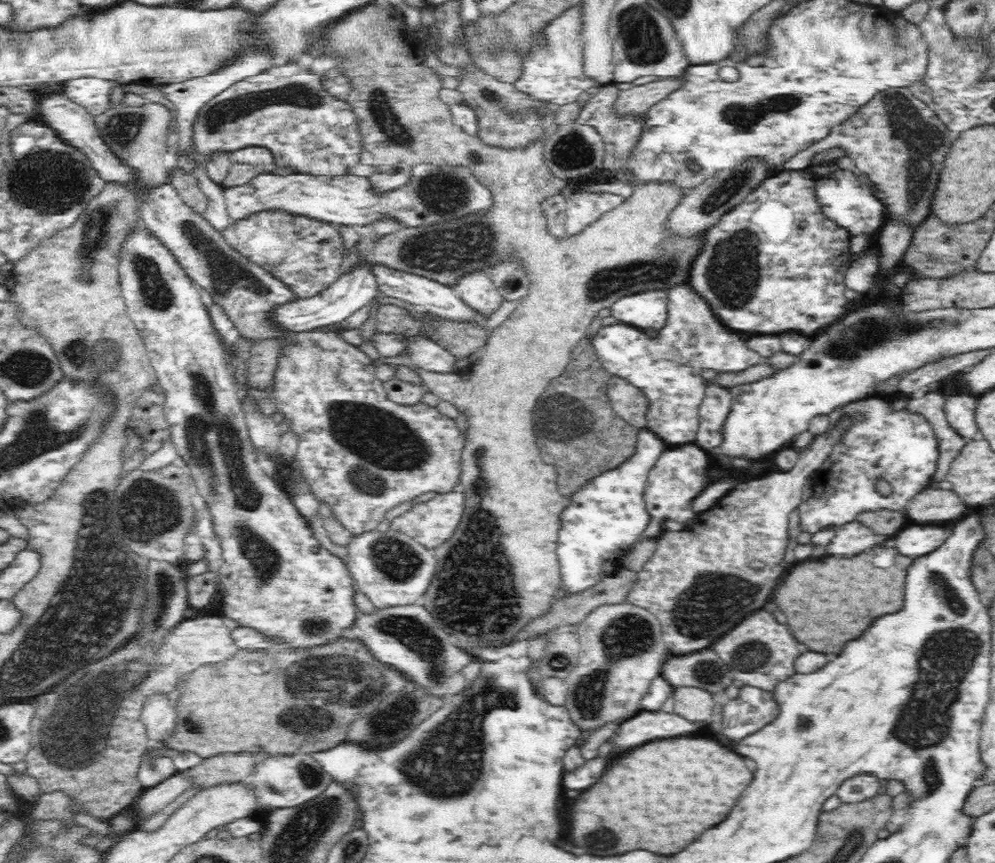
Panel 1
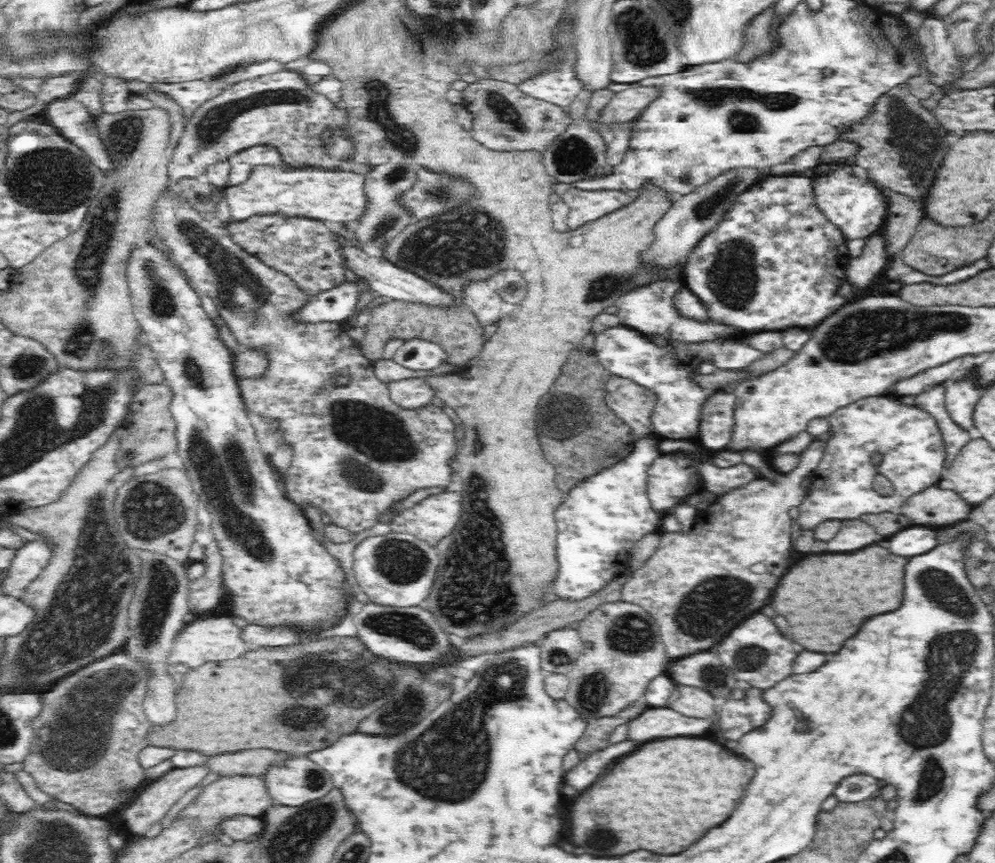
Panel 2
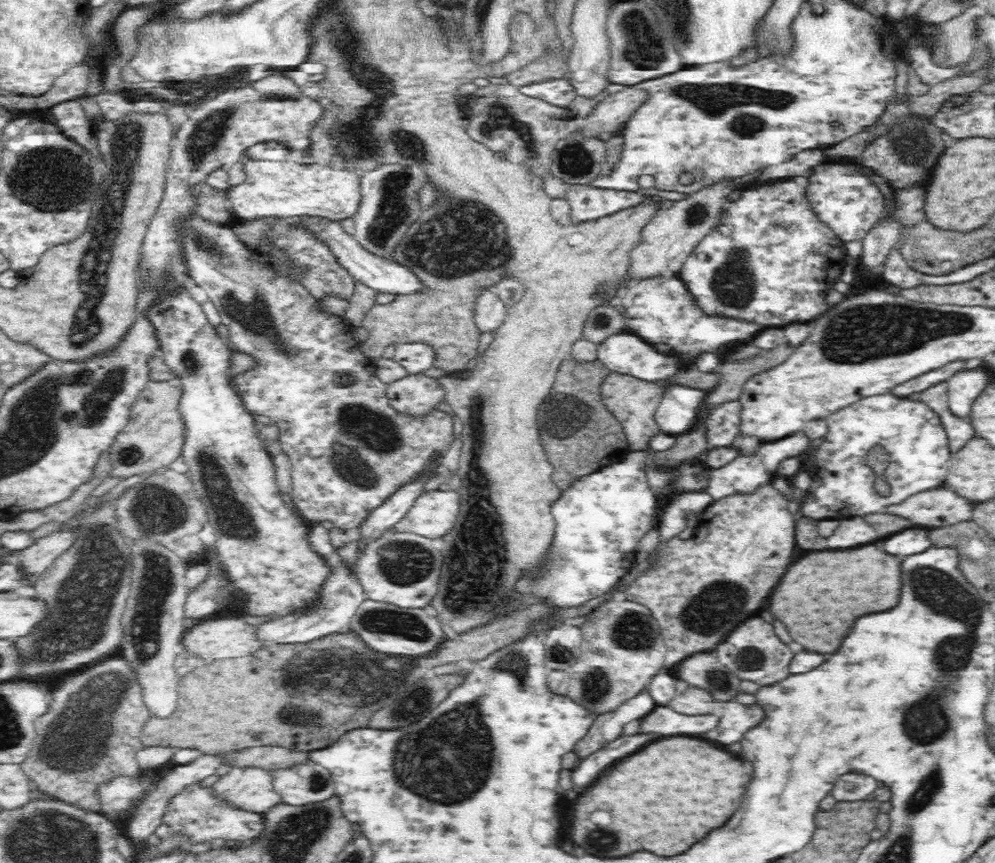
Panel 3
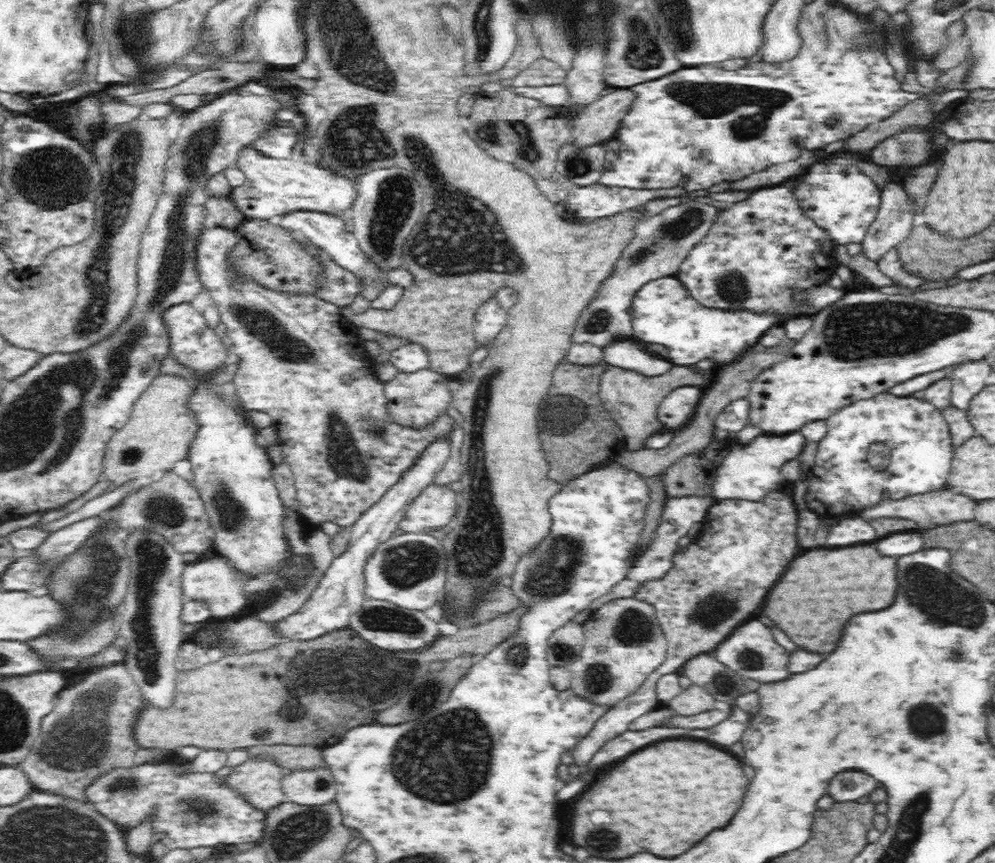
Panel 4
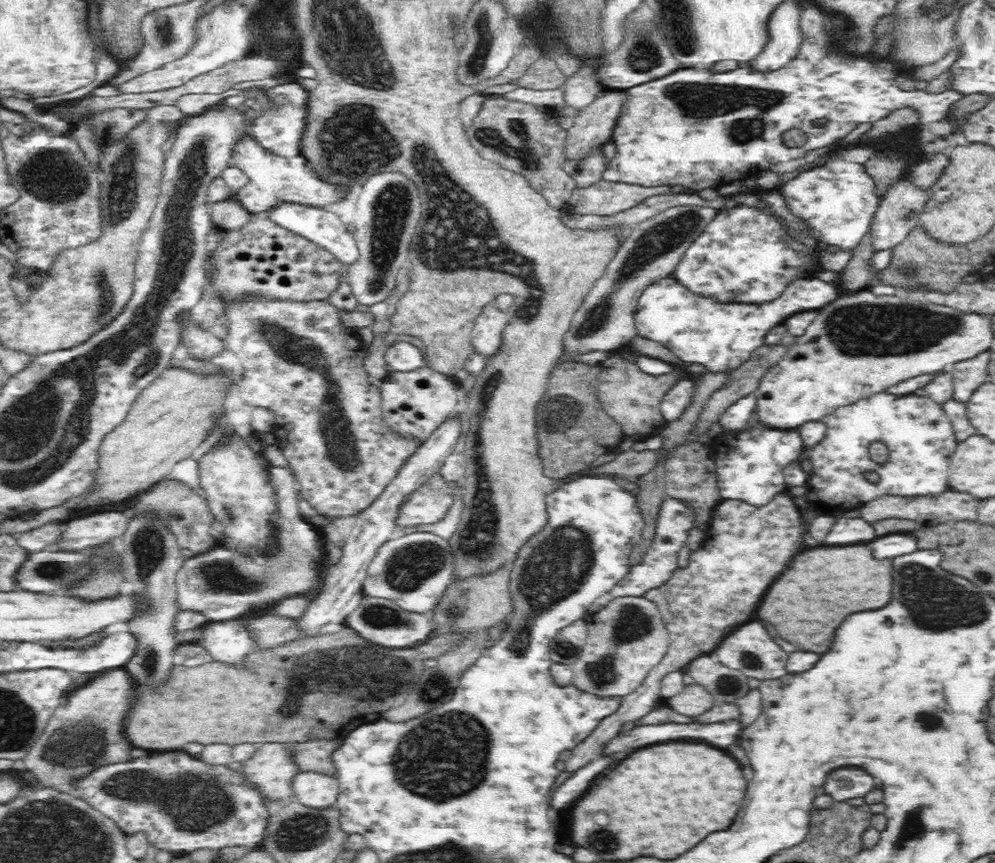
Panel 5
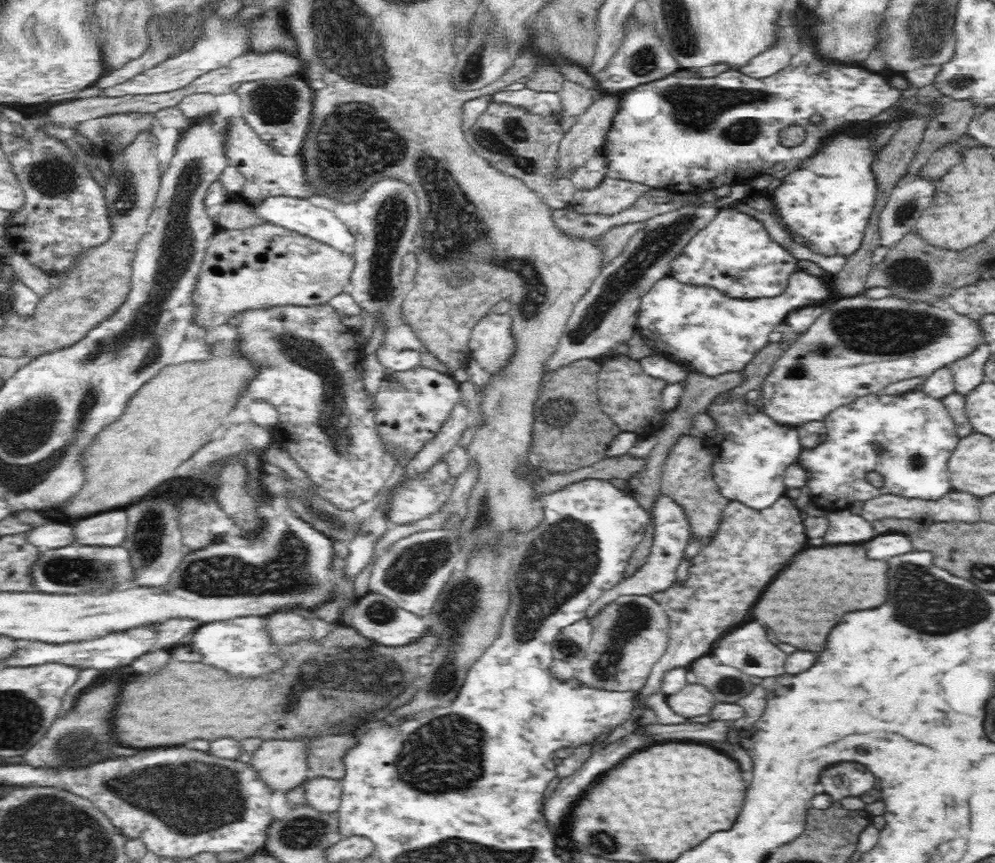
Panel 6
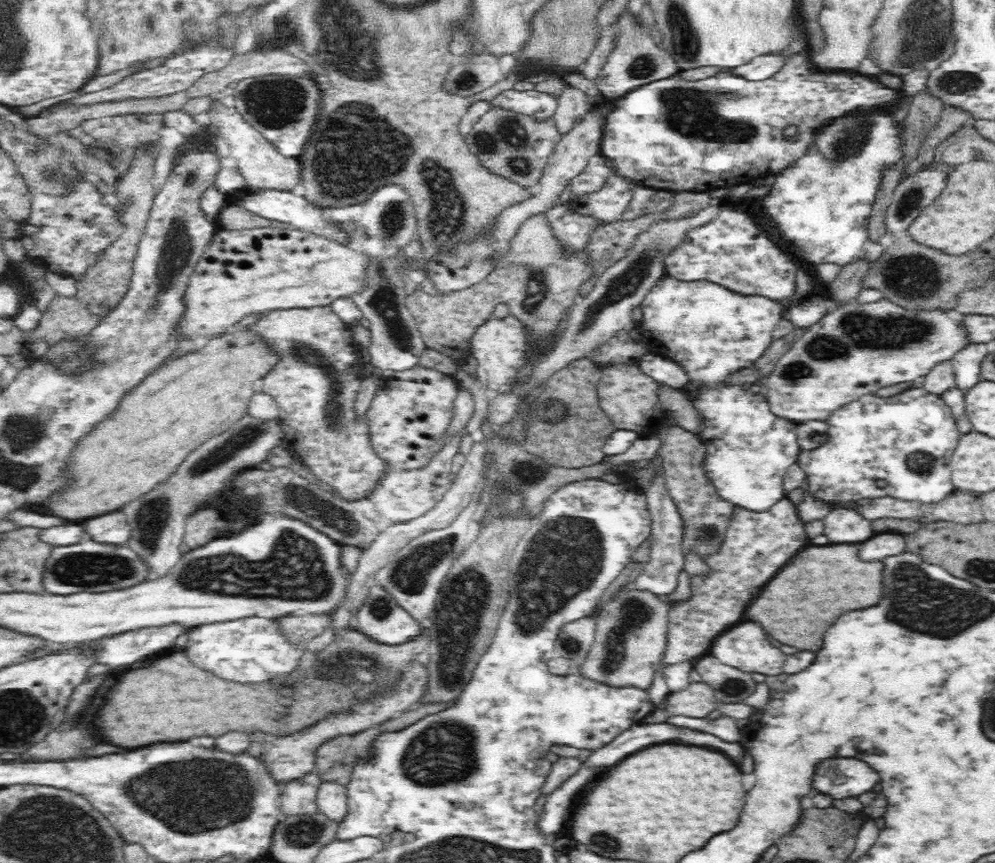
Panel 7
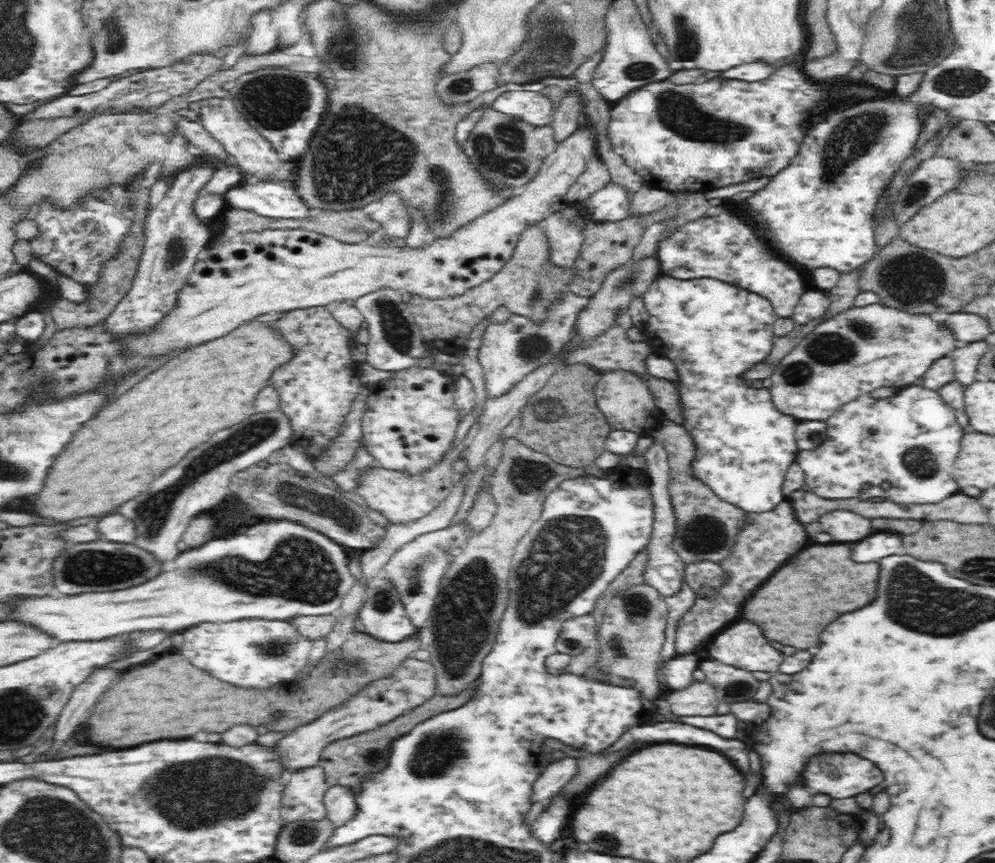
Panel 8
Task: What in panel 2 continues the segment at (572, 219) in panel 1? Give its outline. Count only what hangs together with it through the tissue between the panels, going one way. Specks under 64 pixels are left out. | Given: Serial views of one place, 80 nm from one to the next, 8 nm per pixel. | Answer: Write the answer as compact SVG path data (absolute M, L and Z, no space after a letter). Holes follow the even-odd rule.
M572 185L562 195L569 207L566 227L576 231L591 221L618 210L618 207L630 204L631 197L624 191L602 190L590 191L586 185Z

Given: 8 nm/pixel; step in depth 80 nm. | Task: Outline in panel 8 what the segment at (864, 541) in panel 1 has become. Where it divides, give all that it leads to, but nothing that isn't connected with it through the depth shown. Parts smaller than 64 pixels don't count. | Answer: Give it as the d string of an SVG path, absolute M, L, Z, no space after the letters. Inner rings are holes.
M834 510L820 518L822 530L836 542L860 542L872 534L870 522L850 510Z

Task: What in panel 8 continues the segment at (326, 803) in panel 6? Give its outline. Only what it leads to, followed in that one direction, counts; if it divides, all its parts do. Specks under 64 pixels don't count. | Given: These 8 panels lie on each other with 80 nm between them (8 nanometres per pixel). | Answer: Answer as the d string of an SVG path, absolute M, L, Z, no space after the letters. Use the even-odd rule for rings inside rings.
M327 785L322 795L322 804L327 818L336 826L344 826L355 816L353 793L342 785Z

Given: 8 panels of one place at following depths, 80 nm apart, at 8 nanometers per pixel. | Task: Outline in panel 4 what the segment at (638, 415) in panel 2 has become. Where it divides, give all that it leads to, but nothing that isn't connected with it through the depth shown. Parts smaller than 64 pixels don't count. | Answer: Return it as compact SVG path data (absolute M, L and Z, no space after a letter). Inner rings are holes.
M675 365L666 374L654 378L636 374L631 370L622 370L607 366L606 372L602 374L599 382L598 400L603 408L611 414L621 428L624 436L624 446L626 450L636 452L646 448L646 440L653 434L664 431L663 426L657 419L657 410L663 398L670 394L671 390L678 387L698 387L707 389L714 383L713 372L702 372L694 366Z

